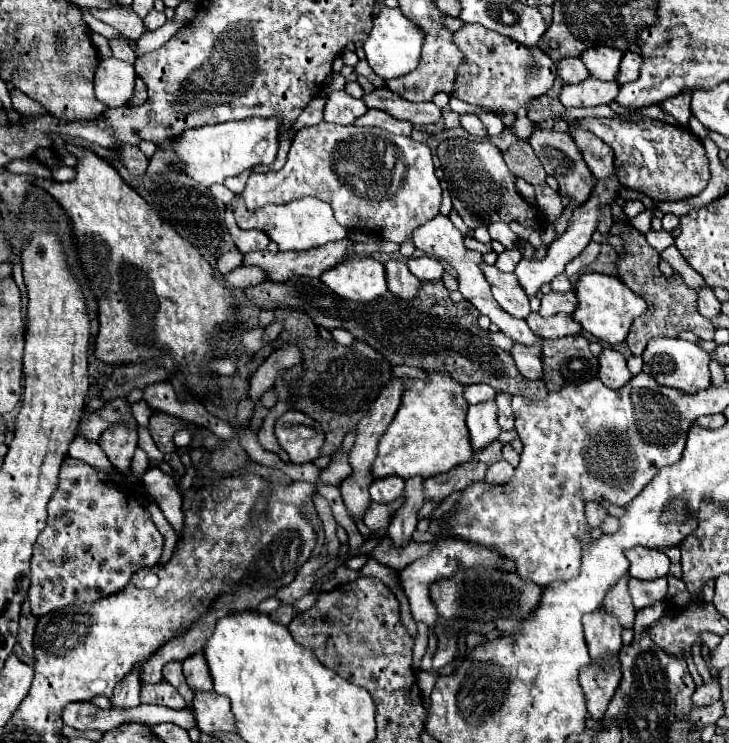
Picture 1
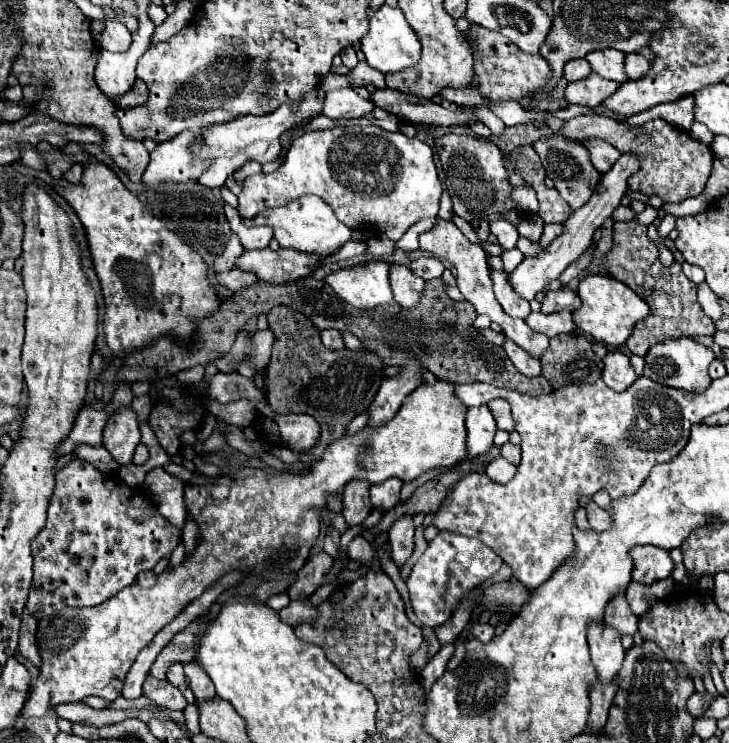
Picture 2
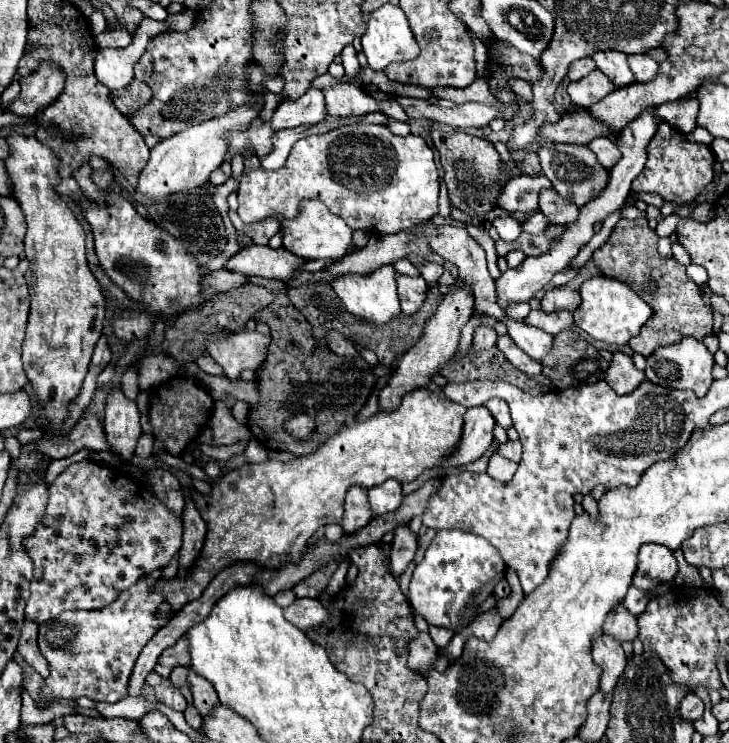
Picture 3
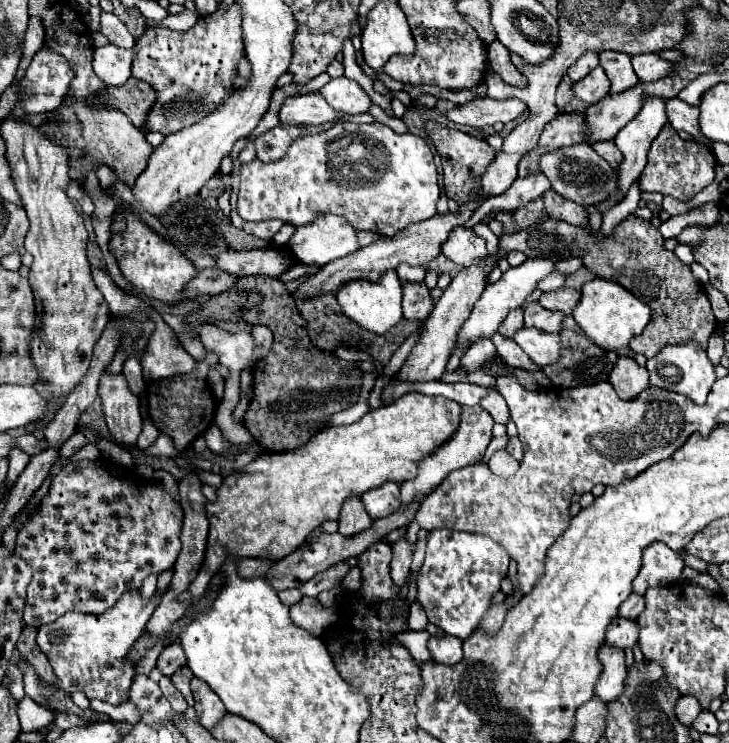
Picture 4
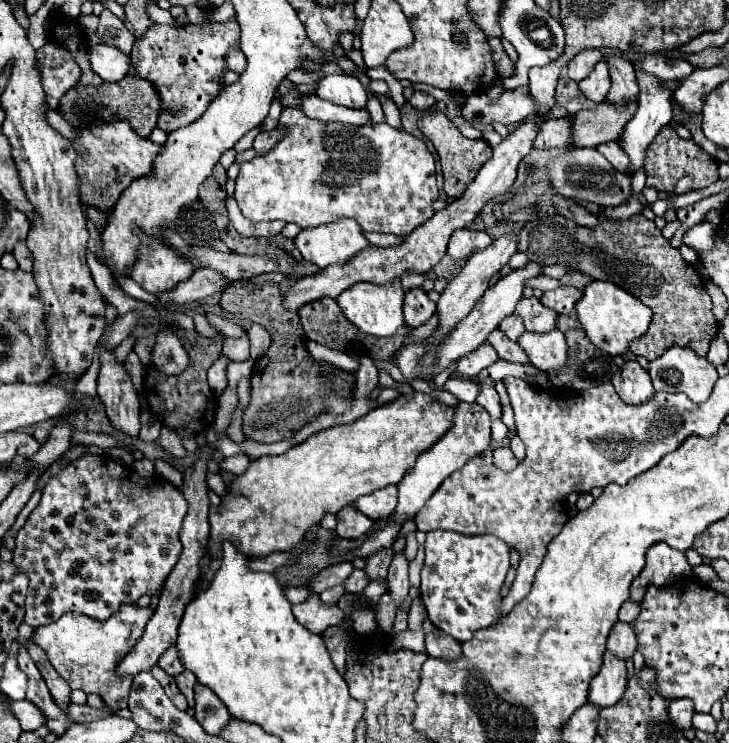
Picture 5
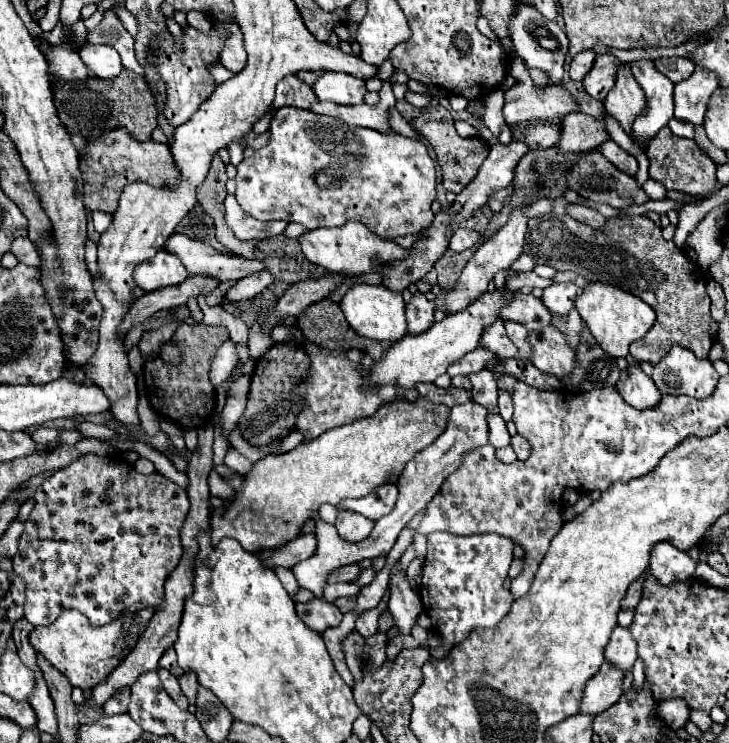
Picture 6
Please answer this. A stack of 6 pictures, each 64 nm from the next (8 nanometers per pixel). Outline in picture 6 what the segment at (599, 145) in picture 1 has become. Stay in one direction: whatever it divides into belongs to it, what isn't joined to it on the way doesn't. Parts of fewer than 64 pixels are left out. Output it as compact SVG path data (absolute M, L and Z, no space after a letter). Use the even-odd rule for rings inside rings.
M608 140L604 142L600 148L598 148L618 170L626 172L628 176L634 176L636 170L638 170L638 162L632 154L628 154L626 150L622 150L614 140Z

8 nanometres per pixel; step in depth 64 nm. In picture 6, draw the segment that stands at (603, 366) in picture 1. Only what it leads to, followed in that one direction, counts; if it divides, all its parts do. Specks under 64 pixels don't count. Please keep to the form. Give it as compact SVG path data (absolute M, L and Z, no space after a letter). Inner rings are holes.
M628 366L626 370L620 372L616 390L620 396L634 408L654 408L662 394L654 386L652 378L642 372L640 366Z

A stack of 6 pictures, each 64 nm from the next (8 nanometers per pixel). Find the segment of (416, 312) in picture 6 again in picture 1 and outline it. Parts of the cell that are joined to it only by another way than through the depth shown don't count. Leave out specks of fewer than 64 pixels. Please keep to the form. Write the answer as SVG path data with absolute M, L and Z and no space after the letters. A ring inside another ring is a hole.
M388 260L384 262L386 268L386 280L388 280L388 290L404 300L412 300L412 296L418 292L420 280L408 270L408 266L400 260Z

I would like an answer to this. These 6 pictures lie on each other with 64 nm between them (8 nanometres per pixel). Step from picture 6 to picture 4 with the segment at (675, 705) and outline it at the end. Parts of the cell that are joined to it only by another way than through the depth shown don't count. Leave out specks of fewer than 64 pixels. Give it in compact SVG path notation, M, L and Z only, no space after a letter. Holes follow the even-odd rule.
M682 696L676 704L676 716L684 726L690 726L700 712L702 712L702 706L698 704L698 700L694 700L694 696Z

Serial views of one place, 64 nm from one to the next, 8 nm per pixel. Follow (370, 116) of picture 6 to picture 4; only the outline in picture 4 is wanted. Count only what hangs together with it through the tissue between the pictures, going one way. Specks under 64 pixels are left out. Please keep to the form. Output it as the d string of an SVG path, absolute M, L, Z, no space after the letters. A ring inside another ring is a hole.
M320 92L290 96L280 108L280 124L324 124L332 122L332 118L340 118L340 112L334 112Z

